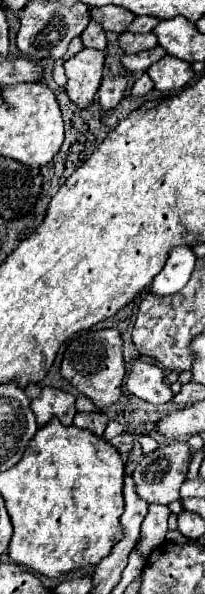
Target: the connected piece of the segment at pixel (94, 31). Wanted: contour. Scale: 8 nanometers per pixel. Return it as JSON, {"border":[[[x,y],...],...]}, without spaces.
{"border":[[[90,20],[90,24],[82,32],[82,42],[84,42],[84,48],[106,50],[106,32],[100,30],[100,24],[96,24],[94,20]]]}

